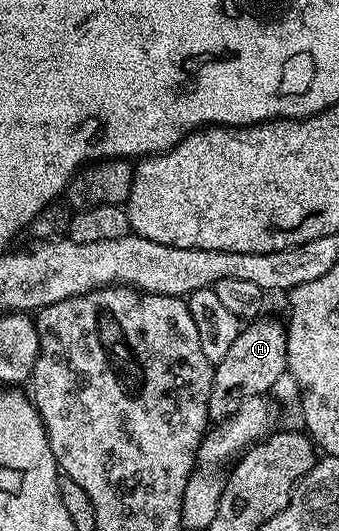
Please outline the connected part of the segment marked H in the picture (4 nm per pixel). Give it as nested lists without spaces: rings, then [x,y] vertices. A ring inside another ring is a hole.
[[[257,318],[241,327],[238,338],[234,338],[230,350],[221,360],[215,361],[212,373],[212,389],[208,399],[208,419],[219,422],[234,414],[246,398],[267,396],[271,393],[274,382],[281,377],[288,367],[286,354],[285,325],[276,320]]]

